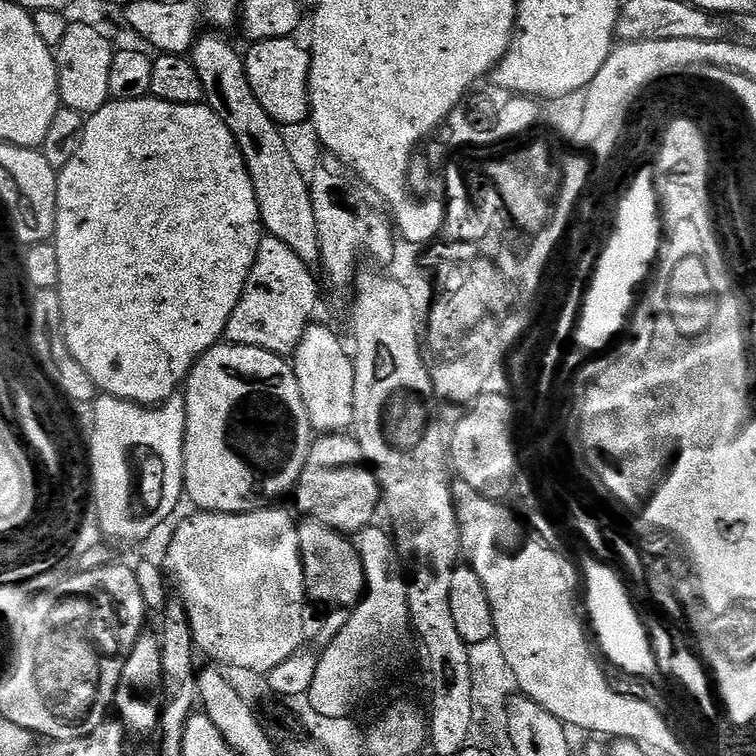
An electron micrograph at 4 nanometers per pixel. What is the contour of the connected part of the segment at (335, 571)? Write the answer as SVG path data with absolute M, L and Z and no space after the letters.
M303 521L299 526L299 548L304 562L304 584L307 599L318 606L320 624L314 636L325 645L337 636L349 621L364 594L365 570L355 543L343 533L316 521Z

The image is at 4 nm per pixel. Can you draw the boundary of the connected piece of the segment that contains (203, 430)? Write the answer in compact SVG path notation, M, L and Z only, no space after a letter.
M227 342L215 344L196 359L194 367L188 371L188 378L182 385L184 409L186 410L186 430L184 431L184 494L189 495L199 511L225 512L238 516L241 512L258 512L269 507L271 500L284 496L295 489L302 470L312 449L314 429L310 414L306 414L306 402L302 402L302 390L298 390L298 378L291 363L283 355L254 345L236 345Z

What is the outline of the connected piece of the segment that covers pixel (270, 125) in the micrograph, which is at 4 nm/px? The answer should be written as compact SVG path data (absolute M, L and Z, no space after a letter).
M201 35L193 43L190 59L194 70L198 70L198 78L202 78L204 99L208 107L213 108L220 115L222 122L226 122L230 134L234 134L234 138L238 142L240 153L248 167L250 182L254 182L254 194L258 198L258 210L263 231L279 242L284 242L286 246L290 246L290 250L304 264L319 265L318 226L314 222L314 206L310 202L309 181L300 173L300 168L296 165L296 160L292 157L292 152L288 149L283 134L280 133L283 132L281 125L272 120L270 114L266 114L266 110L262 110L262 102L258 102L258 98L250 86L245 57L241 53L240 56L236 53L236 48L230 41L219 40L216 36L203 36Z

